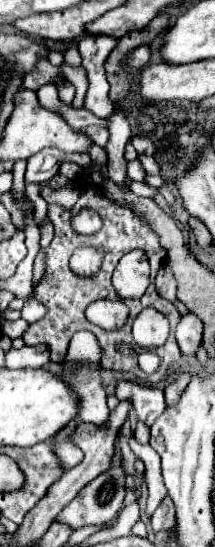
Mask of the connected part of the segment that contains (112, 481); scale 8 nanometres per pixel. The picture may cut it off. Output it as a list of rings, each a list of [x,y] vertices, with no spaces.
[[[110,468],[90,484],[86,484],[78,496],[60,510],[54,522],[66,524],[70,530],[84,526],[112,524],[124,506],[124,472],[122,468]]]

